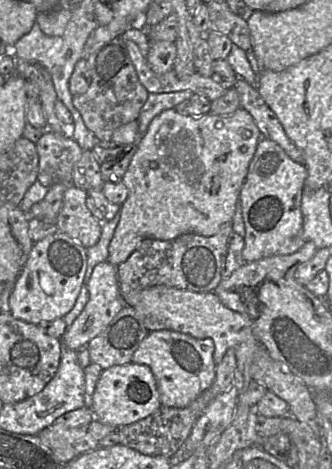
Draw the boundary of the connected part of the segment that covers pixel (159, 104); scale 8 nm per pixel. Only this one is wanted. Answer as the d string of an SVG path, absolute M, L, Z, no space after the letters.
M182 90L167 93L149 94L146 103L138 115L140 139L145 135L152 119L164 110L175 108L182 101L190 98L194 92Z

